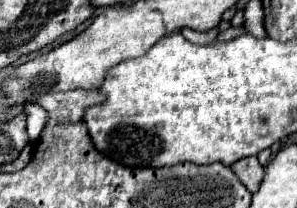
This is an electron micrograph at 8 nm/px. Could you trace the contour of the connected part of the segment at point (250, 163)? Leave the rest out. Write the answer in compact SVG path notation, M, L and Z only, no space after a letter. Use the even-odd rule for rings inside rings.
M244 157L232 165L238 179L248 187L248 191L258 191L262 179L264 179L264 167L258 163L256 157Z

